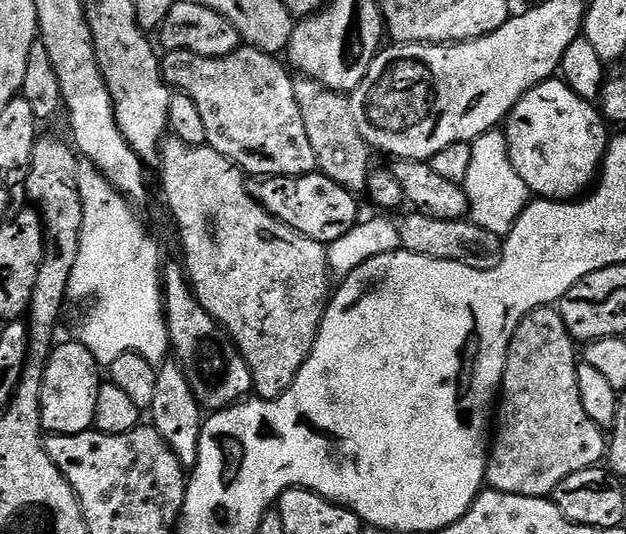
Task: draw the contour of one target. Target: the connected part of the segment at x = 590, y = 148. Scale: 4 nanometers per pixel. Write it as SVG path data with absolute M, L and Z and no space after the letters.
M563 80L531 88L503 123L503 133L519 180L541 200L573 200L594 185L609 148L606 119L590 99L581 98Z

